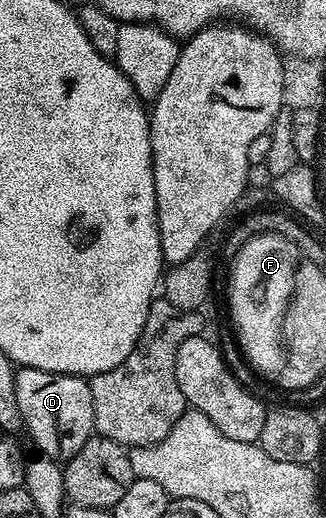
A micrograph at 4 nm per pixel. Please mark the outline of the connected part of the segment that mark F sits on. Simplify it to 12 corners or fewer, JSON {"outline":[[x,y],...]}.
{"outline":[[266,232],[234,258],[229,308],[253,367],[284,366],[282,320],[301,260]]}

